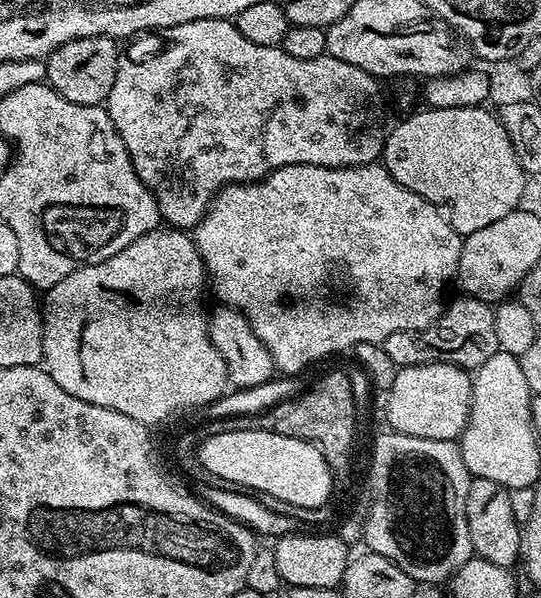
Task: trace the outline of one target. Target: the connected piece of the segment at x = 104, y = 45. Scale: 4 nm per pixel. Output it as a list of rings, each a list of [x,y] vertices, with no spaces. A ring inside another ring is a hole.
[[[81,36],[77,40],[69,40],[69,44],[61,44],[54,52],[47,55],[46,81],[65,100],[97,106],[106,103],[109,92],[113,88],[113,80],[117,76],[120,43],[114,38],[101,36]]]

